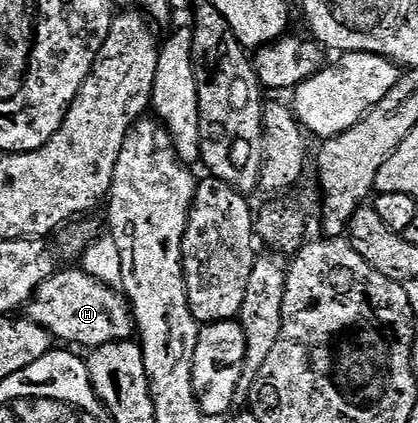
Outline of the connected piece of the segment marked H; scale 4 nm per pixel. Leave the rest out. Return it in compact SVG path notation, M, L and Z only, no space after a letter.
M82 269L56 270L35 291L35 296L25 308L25 315L26 318L43 324L50 331L52 340L59 342L60 339L63 342L60 344L74 345L76 348L94 349L106 343L131 341L137 335L135 312L132 311L127 296L112 284L102 283Z

